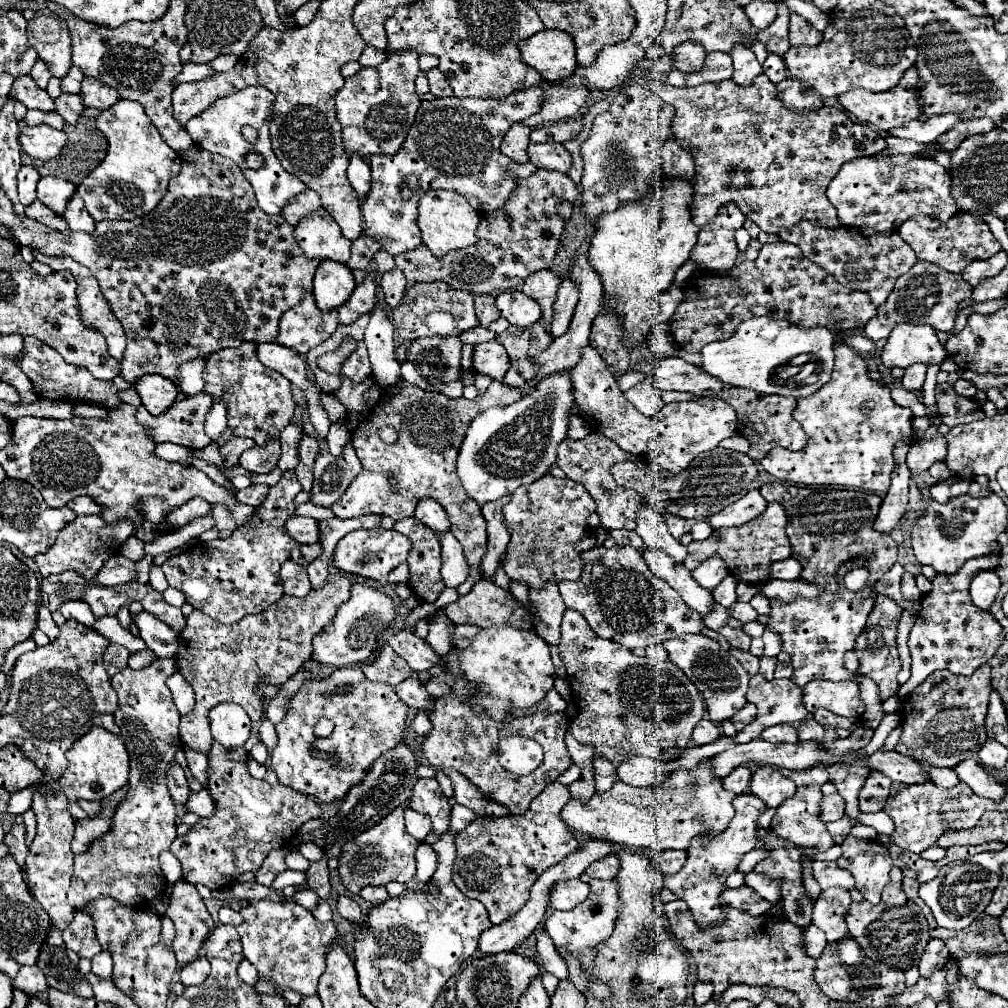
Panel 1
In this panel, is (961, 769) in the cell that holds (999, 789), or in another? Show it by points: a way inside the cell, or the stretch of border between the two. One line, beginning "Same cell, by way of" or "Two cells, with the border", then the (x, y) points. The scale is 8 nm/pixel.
Same cell, by way of (980, 784)

